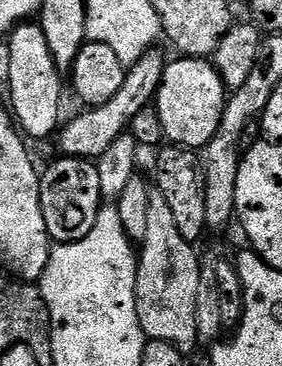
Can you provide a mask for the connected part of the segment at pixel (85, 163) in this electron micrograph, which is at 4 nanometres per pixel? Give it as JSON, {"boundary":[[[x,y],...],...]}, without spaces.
{"boundary":[[[59,156],[40,173],[40,207],[44,211],[44,223],[51,242],[67,245],[84,239],[92,227],[96,227],[98,210],[104,204],[100,191],[100,175],[93,160],[81,157]]]}

